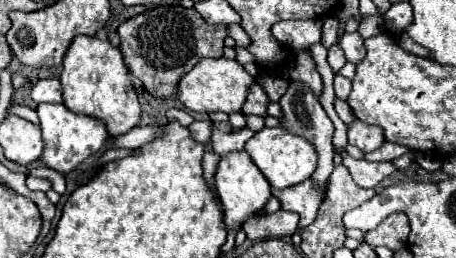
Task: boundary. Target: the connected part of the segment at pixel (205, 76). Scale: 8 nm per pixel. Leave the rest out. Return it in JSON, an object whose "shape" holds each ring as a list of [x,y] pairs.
{"shape":[[[226,57],[220,59],[202,59],[190,73],[186,73],[180,81],[178,99],[180,103],[196,113],[212,113],[212,111],[224,111],[224,113],[236,113],[242,111],[242,105],[246,101],[246,95],[250,87],[254,85],[254,77],[244,71],[244,67],[238,61],[230,61]]]}

